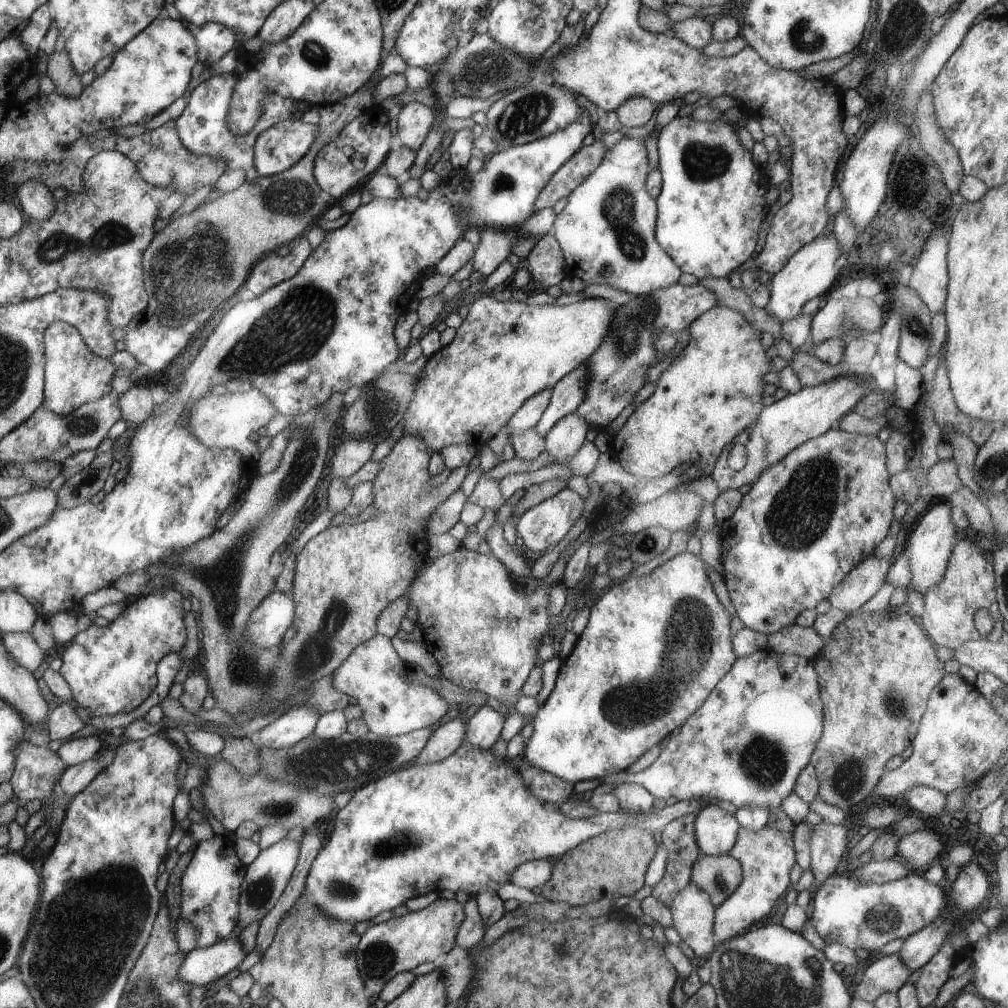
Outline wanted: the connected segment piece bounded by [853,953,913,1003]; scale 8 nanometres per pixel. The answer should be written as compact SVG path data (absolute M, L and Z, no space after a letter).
M897 953L882 957L866 968L862 980L853 988L854 998L873 1003L885 992L897 992L912 972Z

